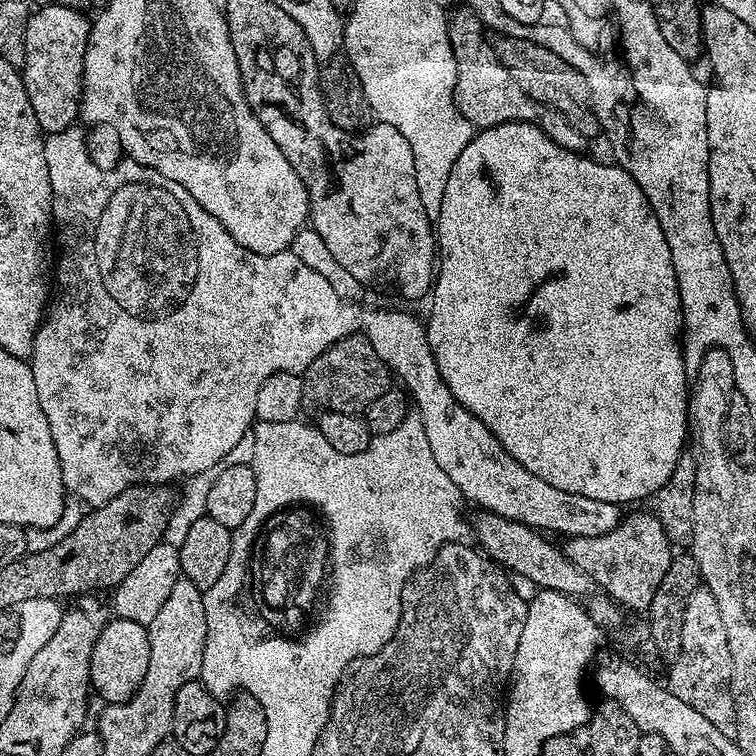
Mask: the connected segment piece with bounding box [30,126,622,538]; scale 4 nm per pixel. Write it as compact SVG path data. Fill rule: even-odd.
M73 126L66 130L62 130L61 132L49 132L44 137L44 157L46 158L46 166L50 170L54 240L58 245L58 252L60 248L60 257L55 257L54 260L54 291L51 293L48 307L44 314L44 320L40 324L38 334L34 338L34 350L30 357L32 373L34 374L34 386L38 386L38 402L42 406L42 414L46 414L46 422L50 422L50 438L54 438L54 450L58 450L58 462L60 463L60 469L62 470L62 482L64 483L65 489L67 489L71 495L73 492L78 499L85 500L85 502L88 503L88 506L99 506L106 502L110 502L110 498L122 494L122 490L126 490L135 484L171 485L173 483L172 480L181 479L180 481L183 481L185 478L191 478L198 474L202 474L203 472L213 471L217 466L223 465L224 459L230 454L230 450L234 450L234 446L238 446L238 441L241 440L242 434L246 434L253 427L254 421L256 420L254 402L258 402L258 390L261 388L262 382L266 382L266 378L270 378L279 372L295 372L297 374L303 374L308 371L308 368L314 362L314 358L318 358L330 346L334 346L342 338L359 334L371 342L374 346L374 350L380 356L380 361L388 367L389 373L391 373L395 379L397 376L397 378L401 380L399 383L410 393L411 403L414 405L415 411L420 417L422 426L426 426L426 438L430 441L430 451L434 454L434 462L438 462L438 466L442 466L442 470L446 473L446 478L450 478L450 482L454 482L454 486L460 491L461 497L463 497L467 503L469 500L470 503L477 504L477 509L493 512L507 520L522 522L526 526L535 528L545 534L561 532L561 537L564 538L571 538L573 536L594 538L598 534L610 534L610 530L614 530L620 525L622 519L621 505L615 504L614 502L598 502L598 498L582 498L582 494L570 494L570 490L558 490L558 486L550 486L550 482L542 482L542 478L538 478L538 474L530 474L530 470L526 470L526 466L522 466L514 458L510 458L510 454L504 449L502 442L498 442L498 438L492 431L490 431L490 429L488 429L488 427L474 414L470 414L470 410L466 410L466 406L462 406L462 402L458 402L458 398L454 398L454 394L450 394L450 386L446 386L446 382L438 370L436 356L433 354L432 347L428 341L428 329L422 323L421 317L419 320L418 317L411 316L408 312L395 312L392 308L363 308L362 305L356 304L360 302L353 302L351 299L340 296L338 290L334 290L334 286L330 286L330 282L326 282L326 278L322 278L322 274L318 274L318 270L310 270L310 266L306 266L306 262L302 262L302 258L298 258L290 250L263 256L262 254L254 254L254 250L246 250L246 246L238 246L238 242L234 242L234 238L230 238L230 234L222 226L222 222L218 222L218 218L214 218L214 214L202 210L202 206L198 206L198 202L194 202L194 198L190 198L188 191L186 191L178 182L166 178L166 174L158 174L158 170L154 170L150 166L142 166L137 160L129 160L127 158L121 159L121 164L116 164L113 168L99 168L99 166L92 161L92 152L88 149L88 140L84 137L83 130L85 131L83 127Z

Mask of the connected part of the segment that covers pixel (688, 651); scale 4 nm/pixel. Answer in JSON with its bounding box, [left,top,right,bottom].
[666,586,736,737]

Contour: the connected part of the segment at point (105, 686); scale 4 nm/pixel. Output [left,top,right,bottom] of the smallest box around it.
[90,618,150,704]

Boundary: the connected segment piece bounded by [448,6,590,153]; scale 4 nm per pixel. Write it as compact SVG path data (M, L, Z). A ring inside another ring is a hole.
M460 6L456 13L448 16L448 38L450 46L454 52L454 62L456 63L456 108L468 119L473 129L493 128L499 124L509 124L510 122L522 122L523 124L533 124L544 131L547 136L558 146L562 146L571 152L583 153L587 144L590 144L589 137L578 134L570 122L560 112L555 112L553 108L547 108L544 104L539 104L534 98L530 98L510 78L510 70L500 64L500 59L496 56L495 47L491 43L484 41L486 26L479 20L470 9Z

